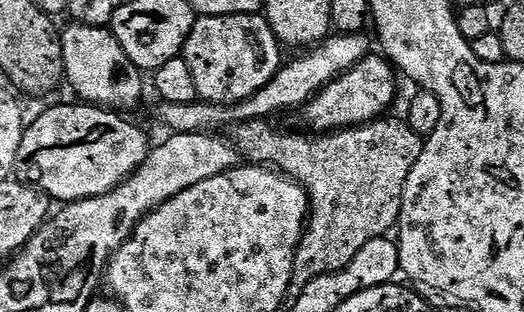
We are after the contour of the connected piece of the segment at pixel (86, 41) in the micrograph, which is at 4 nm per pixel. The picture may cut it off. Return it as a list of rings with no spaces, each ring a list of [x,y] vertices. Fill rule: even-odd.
[[[75,22],[63,29],[62,56],[64,58],[64,79],[77,92],[85,104],[107,108],[109,110],[128,110],[144,96],[145,73],[130,58],[118,42],[111,27],[86,26]]]

